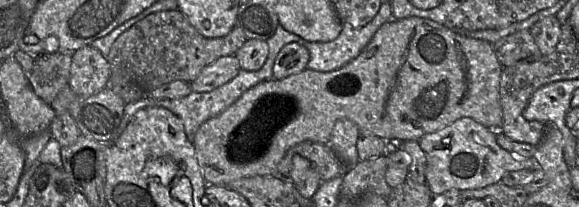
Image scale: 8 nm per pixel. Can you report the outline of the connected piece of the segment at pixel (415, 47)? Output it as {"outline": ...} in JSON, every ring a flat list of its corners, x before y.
{"outline":[[421,17,391,19,377,30,362,52,343,67,330,72,319,72,307,68,298,74,294,74,282,80,272,79,260,82,245,91,238,100,224,112,205,121,198,128,191,141,194,145,196,158,206,183,227,185,234,180,244,177,257,175,278,176,278,165,290,148,303,141,329,144,333,127,341,118,347,118,353,121,358,126,360,134,374,135,387,142,396,142,397,145,403,141,419,141,424,135,436,132,460,118,471,118,491,130,500,130,503,124,503,112,499,94,502,69,503,66,498,61,492,44,487,41,459,35,435,21]]}

